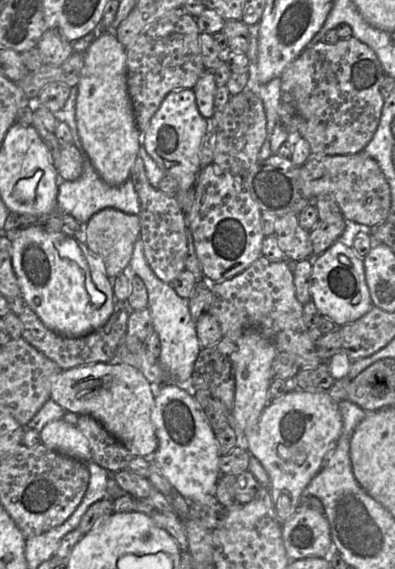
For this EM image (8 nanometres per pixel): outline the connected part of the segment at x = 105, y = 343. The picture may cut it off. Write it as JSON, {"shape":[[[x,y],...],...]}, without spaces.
{"shape":[[[115,299],[113,312],[102,327],[87,335],[75,338],[65,337],[48,329],[34,311],[25,304],[22,313],[18,315],[21,321],[21,337],[46,357],[57,363],[63,370],[97,362],[108,363],[115,356],[117,348],[126,334],[129,313],[123,302]]]}

